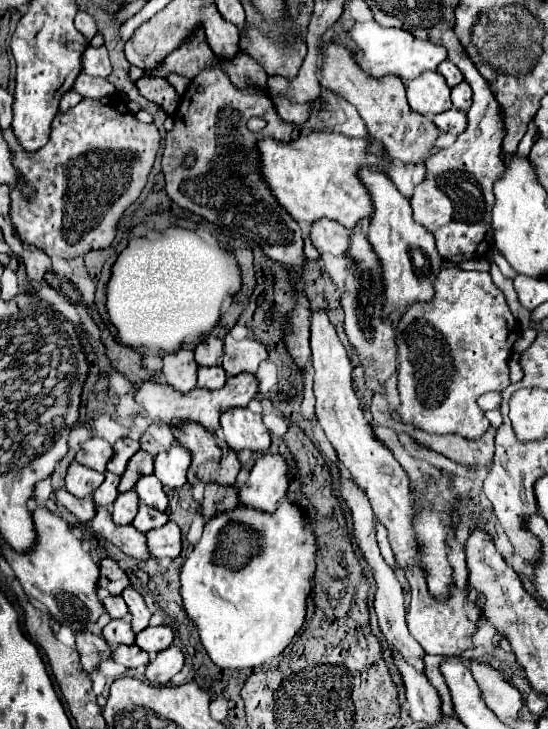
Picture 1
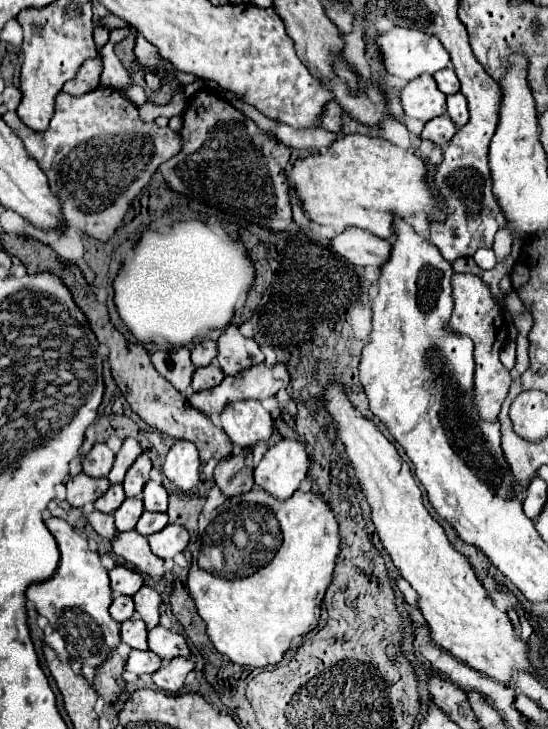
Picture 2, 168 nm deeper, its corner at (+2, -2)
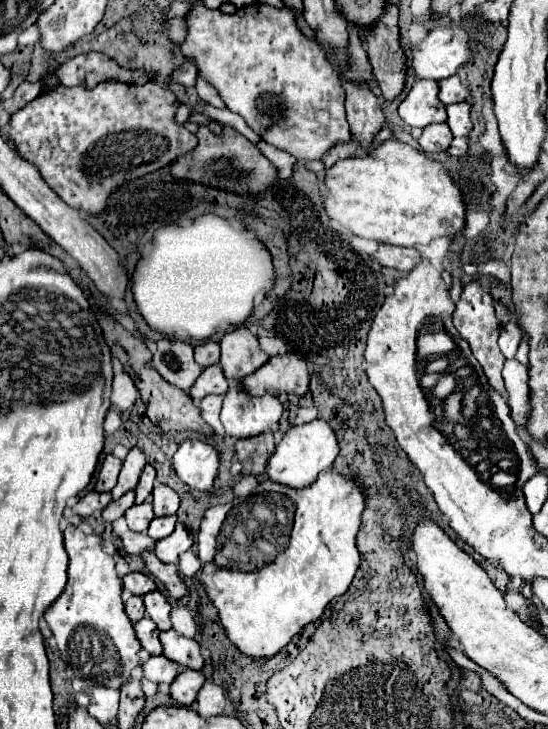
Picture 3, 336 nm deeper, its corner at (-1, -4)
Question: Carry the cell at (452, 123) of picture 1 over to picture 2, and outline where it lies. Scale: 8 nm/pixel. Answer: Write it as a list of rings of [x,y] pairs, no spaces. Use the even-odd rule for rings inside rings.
[[[440,116],[440,118],[434,118],[434,120],[426,122],[426,126],[424,126],[420,138],[432,140],[434,144],[438,144],[438,146],[444,148],[454,134],[456,134],[454,122],[452,122],[448,116]]]

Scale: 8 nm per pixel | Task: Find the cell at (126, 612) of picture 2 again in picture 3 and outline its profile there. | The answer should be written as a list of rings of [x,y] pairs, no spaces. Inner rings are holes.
[[[131,596],[125,602],[125,612],[129,616],[131,622],[139,622],[145,616],[145,606],[143,606],[143,598],[141,596]]]

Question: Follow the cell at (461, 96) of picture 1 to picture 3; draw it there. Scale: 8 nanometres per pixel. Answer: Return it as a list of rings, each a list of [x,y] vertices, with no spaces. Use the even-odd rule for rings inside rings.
[[[459,102],[453,106],[447,106],[447,124],[453,132],[453,136],[467,136],[471,132],[471,120],[469,120],[469,104]]]

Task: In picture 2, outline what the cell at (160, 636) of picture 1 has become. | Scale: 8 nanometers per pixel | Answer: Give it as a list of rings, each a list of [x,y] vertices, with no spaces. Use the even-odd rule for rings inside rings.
[[[156,626],[154,630],[148,632],[148,646],[154,654],[158,654],[162,660],[172,660],[172,658],[190,658],[190,648],[186,640],[162,626]]]

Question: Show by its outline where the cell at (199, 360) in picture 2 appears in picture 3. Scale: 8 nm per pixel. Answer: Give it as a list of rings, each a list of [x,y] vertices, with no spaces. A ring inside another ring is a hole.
[[[207,340],[207,342],[201,342],[201,344],[195,346],[195,362],[201,368],[207,368],[207,366],[217,364],[219,362],[219,356],[221,356],[219,344],[213,342],[213,340]]]

